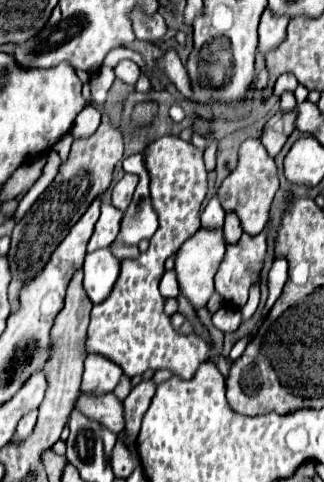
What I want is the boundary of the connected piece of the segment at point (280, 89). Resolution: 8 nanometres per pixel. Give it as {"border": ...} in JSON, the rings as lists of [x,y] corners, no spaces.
{"border":[[[290,74],[290,80],[288,80],[288,78],[284,78],[284,80],[280,80],[280,82],[276,84],[274,94],[276,94],[276,96],[282,96],[284,92],[294,92],[294,90],[296,90],[296,86],[298,86],[298,82],[296,82],[296,78]]]}

